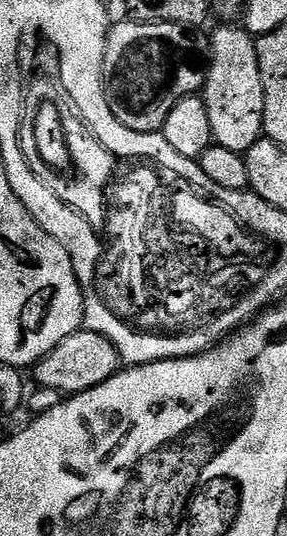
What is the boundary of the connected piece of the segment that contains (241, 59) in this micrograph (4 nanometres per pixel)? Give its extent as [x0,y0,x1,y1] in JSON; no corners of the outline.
[201,26,265,154]

